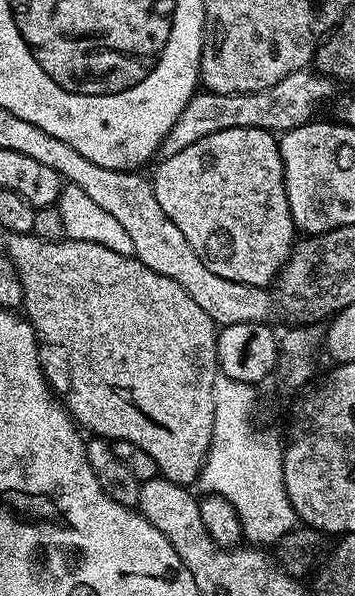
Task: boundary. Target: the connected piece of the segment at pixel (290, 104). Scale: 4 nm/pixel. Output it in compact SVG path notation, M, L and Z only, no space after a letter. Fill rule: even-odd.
M299 69L296 73L285 75L281 83L256 93L209 93L196 92L179 118L173 123L167 134L160 140L157 150L160 158L177 155L189 147L189 143L197 143L197 139L205 139L205 135L213 135L213 131L225 131L233 127L253 127L286 131L307 124L316 116L315 105L322 103L326 97L336 96L336 82L315 71ZM335 93L335 94L334 94Z

